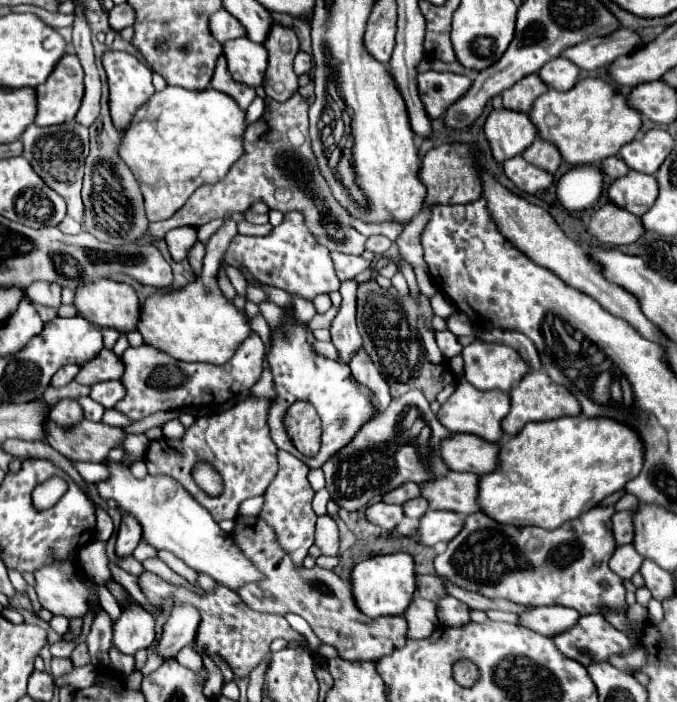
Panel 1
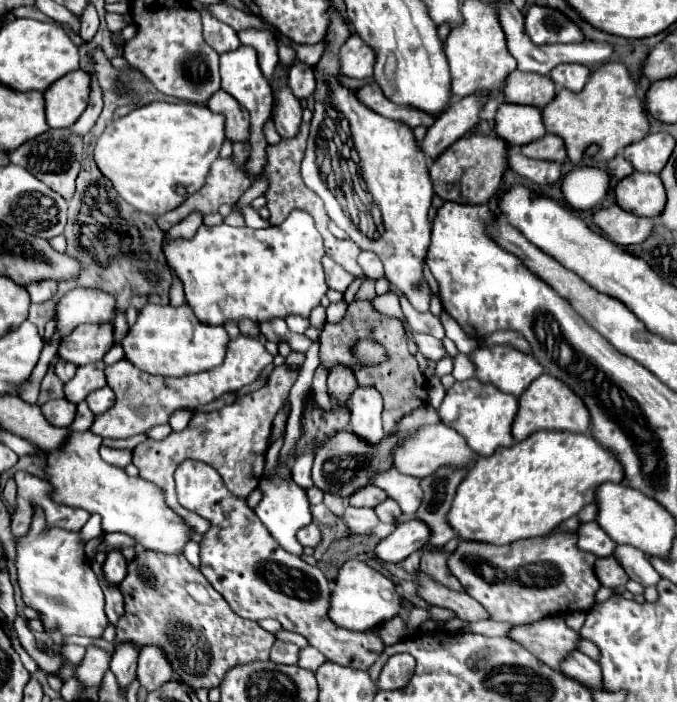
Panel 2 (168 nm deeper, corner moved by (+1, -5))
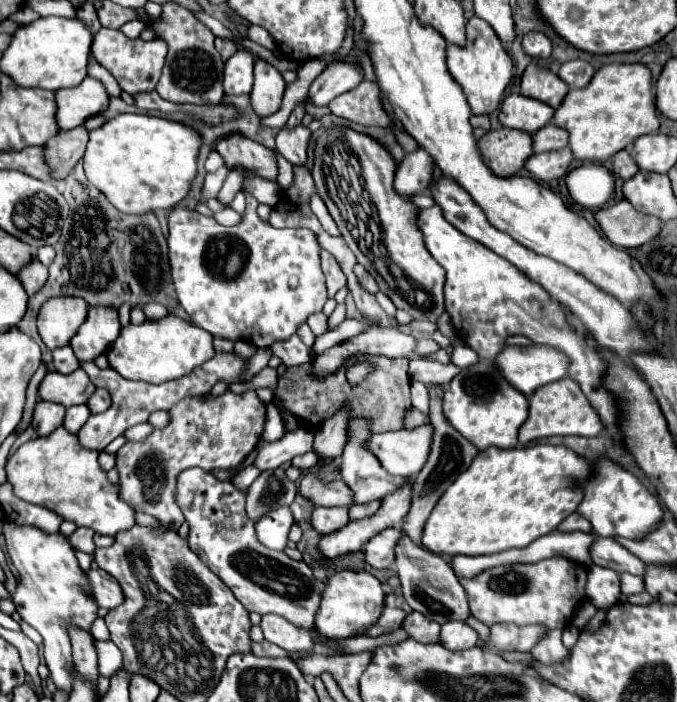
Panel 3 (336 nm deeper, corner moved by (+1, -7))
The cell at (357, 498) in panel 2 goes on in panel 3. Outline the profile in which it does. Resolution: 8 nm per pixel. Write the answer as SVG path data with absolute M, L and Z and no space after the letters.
M304 472L298 492L314 506L350 506L352 490L340 480L322 482L316 472Z

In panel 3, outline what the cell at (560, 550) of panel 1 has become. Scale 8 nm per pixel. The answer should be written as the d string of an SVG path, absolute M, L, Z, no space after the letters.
M548 558L536 564L508 564L490 568L472 580L462 580L468 592L470 612L486 626L494 622L516 622L520 626L540 624L544 628L568 628L574 610L584 602L586 568L568 558Z

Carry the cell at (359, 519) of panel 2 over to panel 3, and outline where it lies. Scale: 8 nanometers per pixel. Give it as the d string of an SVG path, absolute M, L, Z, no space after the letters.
M316 508L310 516L310 524L318 534L334 532L348 522L348 508Z

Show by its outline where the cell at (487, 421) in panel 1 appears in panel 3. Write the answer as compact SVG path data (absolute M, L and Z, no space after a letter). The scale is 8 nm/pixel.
M480 360L460 370L446 386L444 416L466 440L478 446L478 450L490 446L514 448L518 444L518 430L528 416L528 398L502 376L494 362Z

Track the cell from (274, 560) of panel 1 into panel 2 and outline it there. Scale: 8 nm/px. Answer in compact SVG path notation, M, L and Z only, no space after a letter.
M186 460L178 466L174 478L178 500L188 510L198 512L212 522L200 544L202 574L226 598L238 616L254 622L276 618L284 630L306 636L314 648L340 666L368 670L376 658L380 658L386 648L382 638L372 630L346 630L330 620L328 610L332 584L326 580L322 570L286 552L264 528L260 518L246 506L246 500L238 500L228 492L220 474L212 466Z

